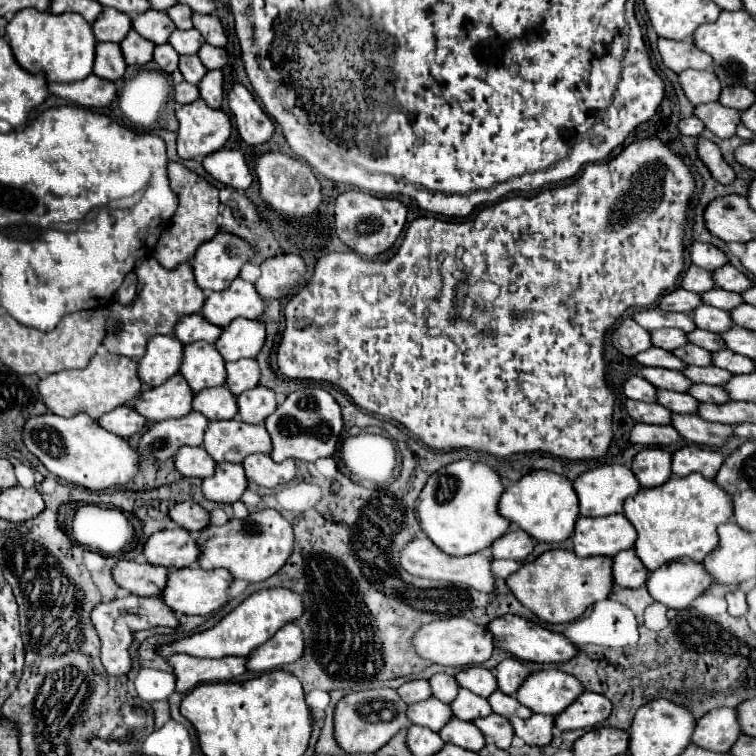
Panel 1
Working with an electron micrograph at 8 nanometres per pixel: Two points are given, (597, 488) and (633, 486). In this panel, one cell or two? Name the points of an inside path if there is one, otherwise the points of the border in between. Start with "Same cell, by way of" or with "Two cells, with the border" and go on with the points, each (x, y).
Same cell, by way of (615, 488)

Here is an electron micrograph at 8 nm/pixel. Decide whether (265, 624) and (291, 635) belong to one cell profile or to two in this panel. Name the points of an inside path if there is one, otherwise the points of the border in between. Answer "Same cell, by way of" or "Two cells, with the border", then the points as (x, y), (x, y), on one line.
Two cells, with the border (248, 657), (253, 650), (262, 646), (268, 639), (271, 639), (283, 626), (295, 623)

